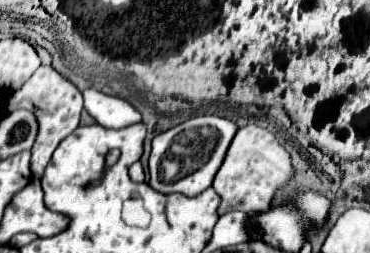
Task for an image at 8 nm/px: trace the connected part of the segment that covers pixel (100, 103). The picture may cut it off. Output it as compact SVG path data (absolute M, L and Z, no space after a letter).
M86 89L82 91L84 95L84 109L100 123L102 127L116 129L116 127L126 127L124 123L124 113L136 111L128 101L112 95L104 95L98 89Z

